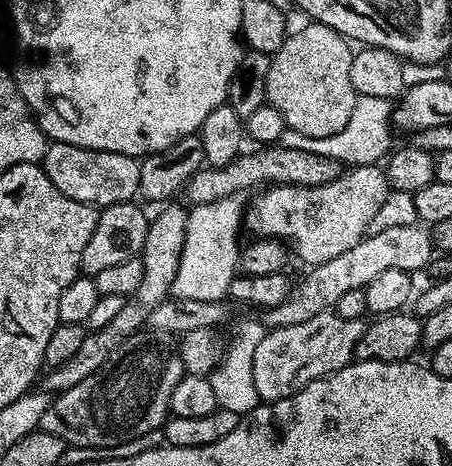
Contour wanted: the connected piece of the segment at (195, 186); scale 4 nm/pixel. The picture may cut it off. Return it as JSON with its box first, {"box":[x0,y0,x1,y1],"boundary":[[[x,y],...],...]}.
{"box":[185,144,345,206],"boundary":[[[272,144],[266,148],[255,148],[255,151],[253,151],[252,154],[250,154],[250,152],[244,152],[240,154],[238,158],[233,159],[232,162],[225,164],[224,166],[213,166],[197,171],[197,173],[195,173],[193,177],[187,181],[185,187],[185,195],[187,194],[187,198],[189,200],[188,203],[190,203],[191,206],[200,206],[201,204],[216,202],[217,200],[221,200],[222,198],[232,197],[232,195],[234,195],[236,192],[243,192],[239,190],[247,190],[250,188],[250,186],[260,185],[259,187],[262,187],[264,184],[278,184],[280,186],[320,186],[321,184],[329,184],[333,180],[337,180],[339,178],[339,175],[342,174],[345,169],[344,163],[339,163],[335,158],[338,157],[332,156],[327,152],[320,152],[318,150],[298,150],[297,148],[293,148],[292,146],[284,146],[282,144]]]}

